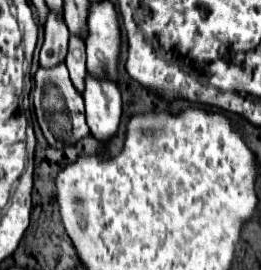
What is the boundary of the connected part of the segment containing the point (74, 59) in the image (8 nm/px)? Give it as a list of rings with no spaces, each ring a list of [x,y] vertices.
[[[71,37],[69,39],[69,53],[67,53],[65,65],[71,73],[71,81],[73,81],[75,89],[83,95],[87,69],[85,69],[85,43],[83,43],[81,37]]]

